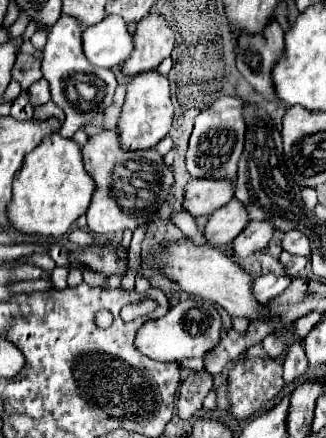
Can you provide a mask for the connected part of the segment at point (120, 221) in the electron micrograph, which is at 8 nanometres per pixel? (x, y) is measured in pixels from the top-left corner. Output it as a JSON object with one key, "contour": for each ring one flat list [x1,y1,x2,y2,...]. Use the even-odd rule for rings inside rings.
{"contour":[[103,130,87,140,81,148,83,164,95,182,95,192,87,208,87,228,95,234,119,234,127,228,135,230,139,224,151,220,165,202,173,186,173,170,163,164,157,150,125,152,119,148,115,130]]}

